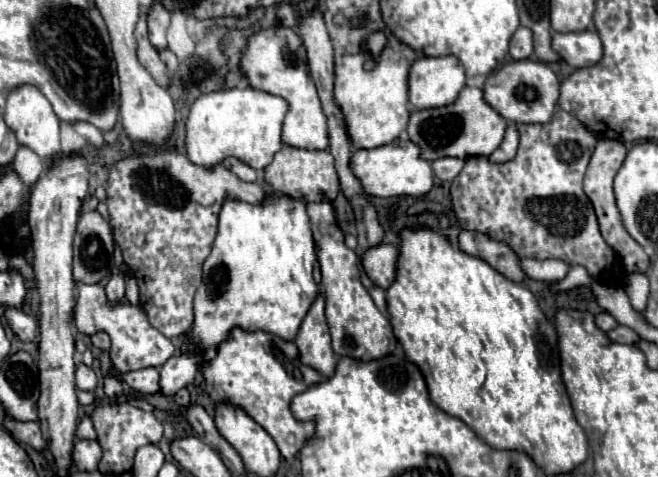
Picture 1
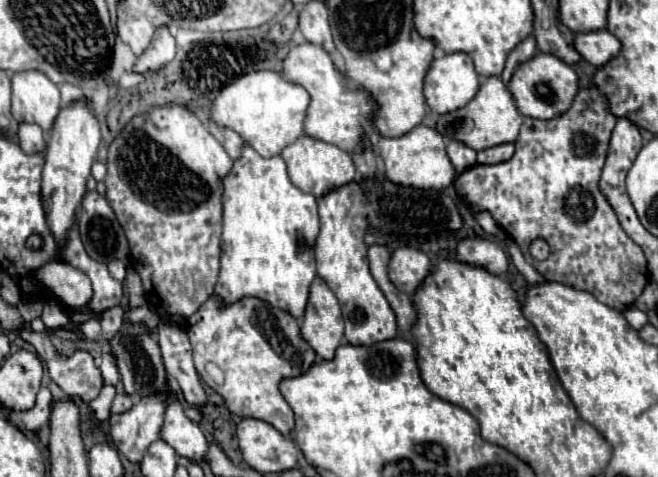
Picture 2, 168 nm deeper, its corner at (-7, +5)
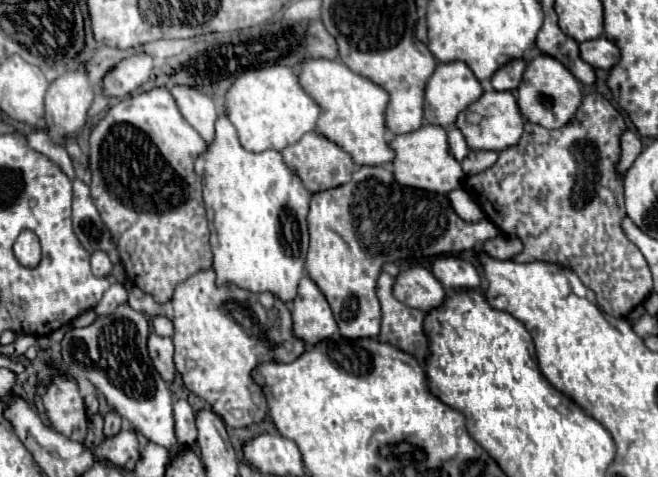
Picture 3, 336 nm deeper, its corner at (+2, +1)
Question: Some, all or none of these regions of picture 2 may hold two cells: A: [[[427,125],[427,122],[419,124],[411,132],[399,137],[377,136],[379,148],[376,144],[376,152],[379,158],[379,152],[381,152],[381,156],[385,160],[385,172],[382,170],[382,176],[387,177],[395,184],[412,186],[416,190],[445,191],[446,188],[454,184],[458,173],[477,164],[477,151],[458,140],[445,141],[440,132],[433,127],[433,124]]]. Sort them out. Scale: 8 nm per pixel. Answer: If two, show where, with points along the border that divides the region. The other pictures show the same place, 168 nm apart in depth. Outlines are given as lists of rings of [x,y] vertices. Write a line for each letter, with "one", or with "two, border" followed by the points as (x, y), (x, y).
A: two, border (447, 142), (445, 144), (446, 154), (452, 166), (458, 172)

